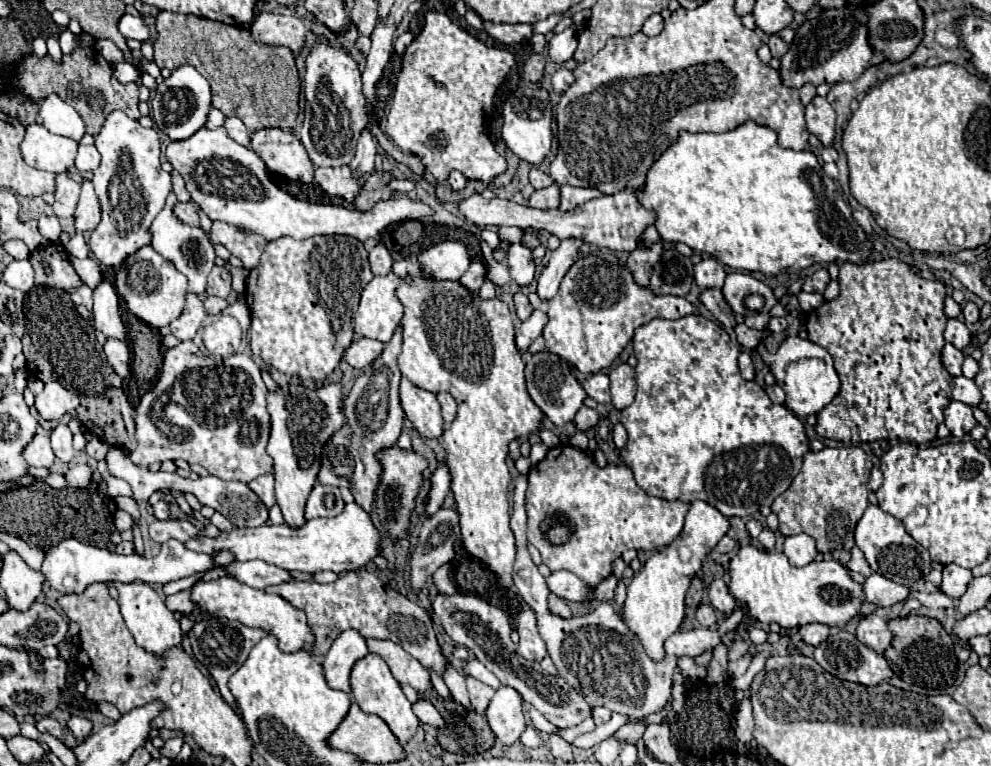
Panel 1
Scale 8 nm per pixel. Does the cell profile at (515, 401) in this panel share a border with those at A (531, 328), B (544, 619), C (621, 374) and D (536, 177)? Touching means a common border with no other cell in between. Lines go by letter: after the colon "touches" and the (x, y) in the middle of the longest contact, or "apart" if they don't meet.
A: touches (516, 344)
B: touches (513, 538)
C: apart
D: apart

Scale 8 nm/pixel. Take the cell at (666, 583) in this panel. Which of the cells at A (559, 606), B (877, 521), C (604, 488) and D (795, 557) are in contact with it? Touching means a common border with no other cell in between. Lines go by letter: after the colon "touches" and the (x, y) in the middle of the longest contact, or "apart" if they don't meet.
A: apart
B: apart
C: touches (680, 532)
D: apart

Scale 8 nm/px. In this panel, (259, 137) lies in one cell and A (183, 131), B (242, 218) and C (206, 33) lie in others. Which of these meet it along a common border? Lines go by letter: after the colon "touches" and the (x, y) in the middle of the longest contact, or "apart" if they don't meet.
A: apart
B: touches (261, 159)
C: touches (271, 127)

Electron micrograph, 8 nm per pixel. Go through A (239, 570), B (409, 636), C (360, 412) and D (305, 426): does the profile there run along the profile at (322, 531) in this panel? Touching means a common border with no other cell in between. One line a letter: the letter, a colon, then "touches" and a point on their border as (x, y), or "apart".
A: touches (263, 561)
B: touches (352, 569)
C: touches (362, 508)
D: touches (295, 526)

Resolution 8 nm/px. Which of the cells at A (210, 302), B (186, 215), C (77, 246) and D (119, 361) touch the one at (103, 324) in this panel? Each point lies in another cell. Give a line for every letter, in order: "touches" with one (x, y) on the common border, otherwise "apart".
A: apart
B: apart
C: apart
D: touches (117, 338)

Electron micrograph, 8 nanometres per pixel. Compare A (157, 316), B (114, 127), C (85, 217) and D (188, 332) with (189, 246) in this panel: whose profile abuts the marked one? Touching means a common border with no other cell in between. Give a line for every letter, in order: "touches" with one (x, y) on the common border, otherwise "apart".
A: touches (172, 265)
B: touches (156, 216)
C: apart
D: touches (196, 293)

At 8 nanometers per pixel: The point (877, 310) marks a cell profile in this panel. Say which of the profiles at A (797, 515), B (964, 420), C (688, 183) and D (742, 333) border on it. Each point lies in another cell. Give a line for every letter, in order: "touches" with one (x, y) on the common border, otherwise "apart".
A: touches (853, 444)
B: touches (943, 411)
C: touches (854, 263)
D: apart

